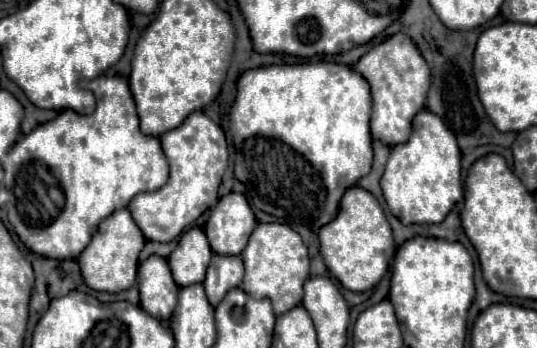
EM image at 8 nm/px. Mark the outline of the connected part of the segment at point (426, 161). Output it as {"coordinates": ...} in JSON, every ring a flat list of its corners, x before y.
{"coordinates":[[421,110,415,116,411,140,391,148,391,156,381,178,381,188,391,214,407,226,439,224,463,198,461,152,453,132,443,124,439,116,427,110]]}

